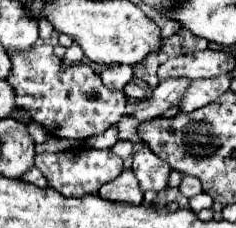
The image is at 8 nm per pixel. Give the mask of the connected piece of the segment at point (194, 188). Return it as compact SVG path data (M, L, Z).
M184 175L182 183L180 183L180 191L182 191L184 197L190 199L190 197L202 193L202 185L200 185L200 181L198 181L196 177L192 177L192 175Z

